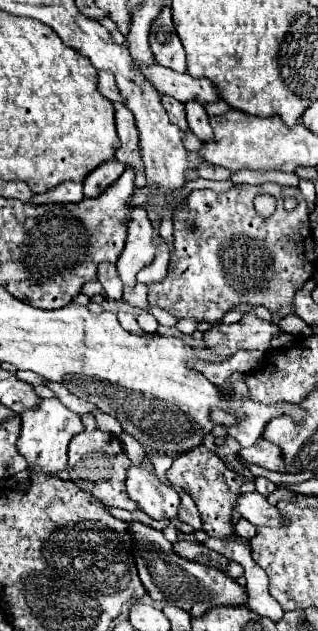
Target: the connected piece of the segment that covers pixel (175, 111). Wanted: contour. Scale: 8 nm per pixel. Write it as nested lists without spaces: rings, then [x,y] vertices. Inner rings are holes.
[[[167,95],[161,97],[161,103],[163,103],[171,123],[175,123],[181,131],[189,131],[189,125],[187,125],[187,119],[185,119],[185,111],[183,111],[183,103],[179,103],[179,101],[175,101],[175,99],[167,97]]]

